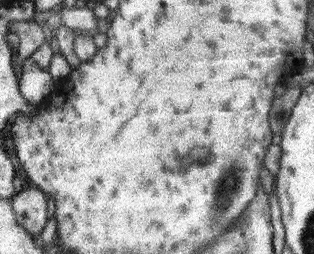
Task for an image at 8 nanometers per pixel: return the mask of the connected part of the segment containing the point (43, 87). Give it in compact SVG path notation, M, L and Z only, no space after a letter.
M26 58L22 65L20 85L26 101L33 106L38 106L55 90L57 83L49 70L40 69L40 65Z

